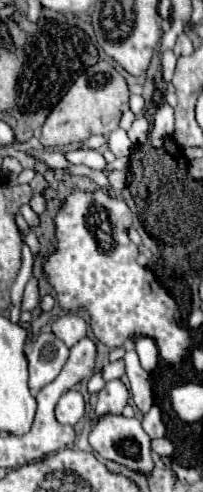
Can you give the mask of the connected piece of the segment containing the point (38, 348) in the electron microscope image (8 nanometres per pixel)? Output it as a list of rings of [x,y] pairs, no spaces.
[[[45,332],[33,344],[33,352],[27,354],[29,362],[29,388],[37,394],[43,386],[53,382],[69,358],[69,348],[53,334]]]

